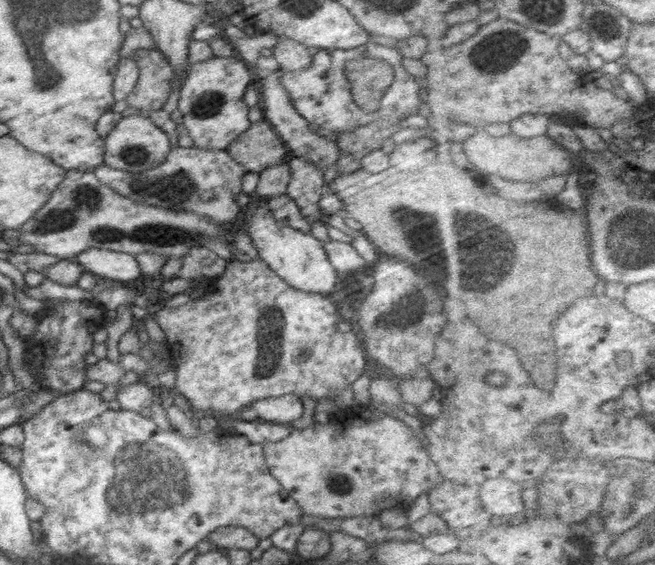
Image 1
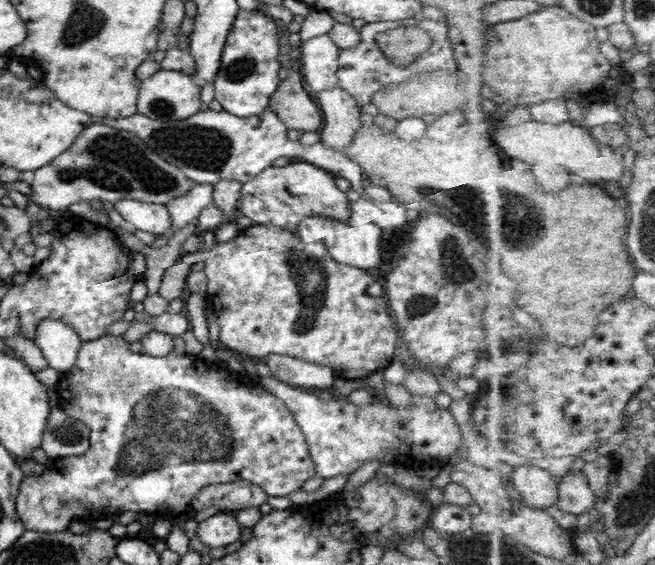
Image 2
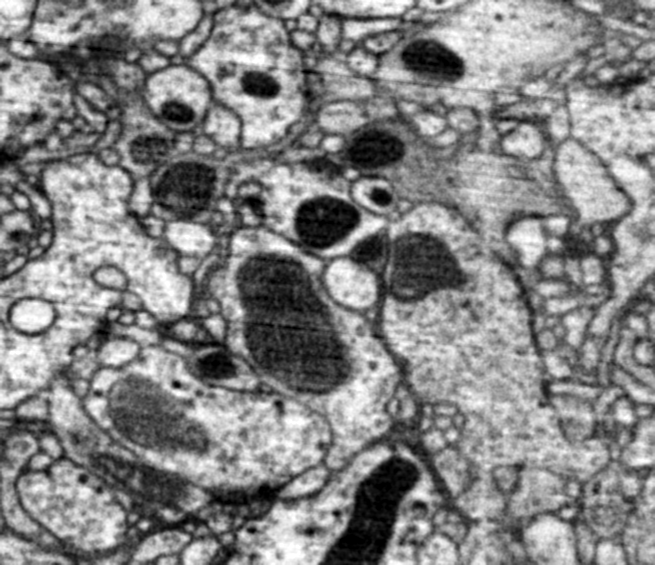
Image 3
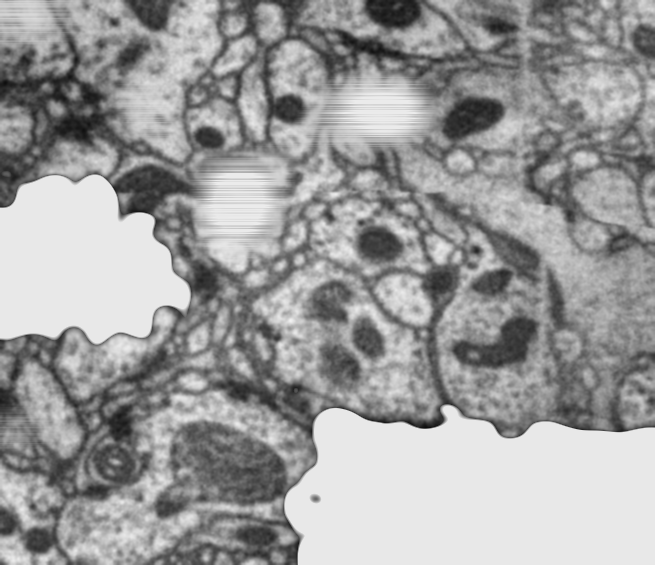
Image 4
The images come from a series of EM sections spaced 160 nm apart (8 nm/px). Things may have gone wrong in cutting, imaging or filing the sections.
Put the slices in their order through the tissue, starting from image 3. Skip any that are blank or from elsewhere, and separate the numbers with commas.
3, 4, 2, 1

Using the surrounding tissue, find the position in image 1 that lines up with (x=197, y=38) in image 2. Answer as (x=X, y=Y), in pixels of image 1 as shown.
(x=159, y=83)

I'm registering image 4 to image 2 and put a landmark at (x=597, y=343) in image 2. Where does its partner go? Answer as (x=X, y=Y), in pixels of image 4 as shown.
(x=643, y=392)

